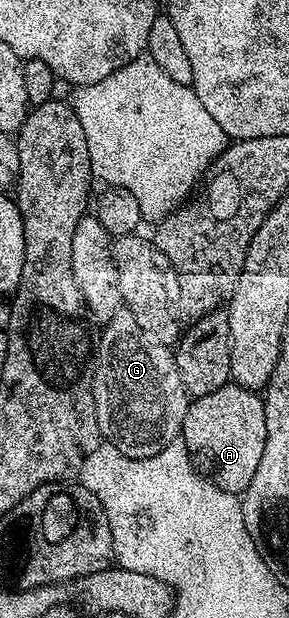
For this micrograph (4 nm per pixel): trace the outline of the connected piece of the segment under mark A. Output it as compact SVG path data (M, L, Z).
M229 382L218 390L213 390L211 394L195 397L186 410L186 418L180 427L180 436L188 447L188 453L192 455L196 467L207 479L222 490L242 494L250 486L250 478L254 478L258 470L262 450L266 450L266 410L261 393L251 392Z

